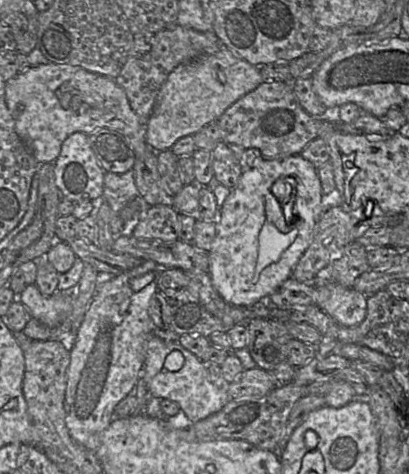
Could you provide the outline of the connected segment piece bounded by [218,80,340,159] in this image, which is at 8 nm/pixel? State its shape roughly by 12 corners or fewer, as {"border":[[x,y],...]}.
{"border":[[264,81],[218,119],[263,158],[299,155],[340,123],[311,116],[292,83]]}

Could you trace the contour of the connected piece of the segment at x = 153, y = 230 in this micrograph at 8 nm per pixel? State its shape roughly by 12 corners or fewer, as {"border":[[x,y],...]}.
{"border":[[158,204],[145,210],[132,236],[179,239],[179,212]]}

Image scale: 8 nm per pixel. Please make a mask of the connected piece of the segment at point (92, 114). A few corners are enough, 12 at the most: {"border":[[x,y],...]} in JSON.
{"border":[[50,62],[6,82],[17,135],[55,163],[75,132],[149,147],[115,80]]}

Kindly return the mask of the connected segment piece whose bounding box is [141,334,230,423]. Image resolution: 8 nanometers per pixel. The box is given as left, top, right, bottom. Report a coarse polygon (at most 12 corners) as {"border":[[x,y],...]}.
{"border":[[148,335],[141,376],[153,397],[193,423],[227,390],[178,342]]}

